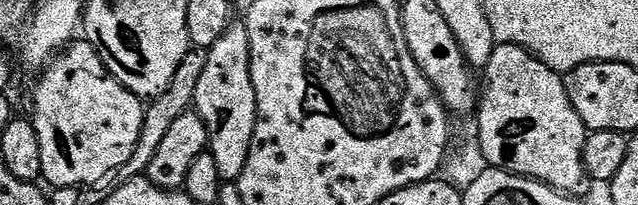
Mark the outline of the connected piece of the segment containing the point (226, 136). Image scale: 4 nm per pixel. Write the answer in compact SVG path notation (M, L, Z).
M231 22L229 29L225 29L225 33L221 33L221 37L217 37L217 41L213 41L213 45L206 48L206 53L205 69L202 70L201 79L197 82L193 110L196 115L201 117L201 121L205 121L207 126L207 145L213 161L217 161L217 173L221 173L224 181L238 181L245 169L245 161L249 161L249 145L253 145L253 129L257 125L257 93L253 93L253 77L251 76L251 62L249 61L249 33L247 32L246 22Z

